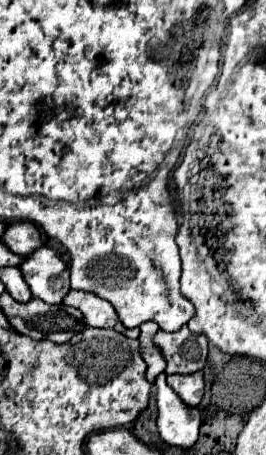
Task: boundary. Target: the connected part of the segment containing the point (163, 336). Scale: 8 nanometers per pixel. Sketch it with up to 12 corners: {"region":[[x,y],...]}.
{"region":[[159,330],[155,344],[167,360],[165,374],[205,368],[207,338]]}

